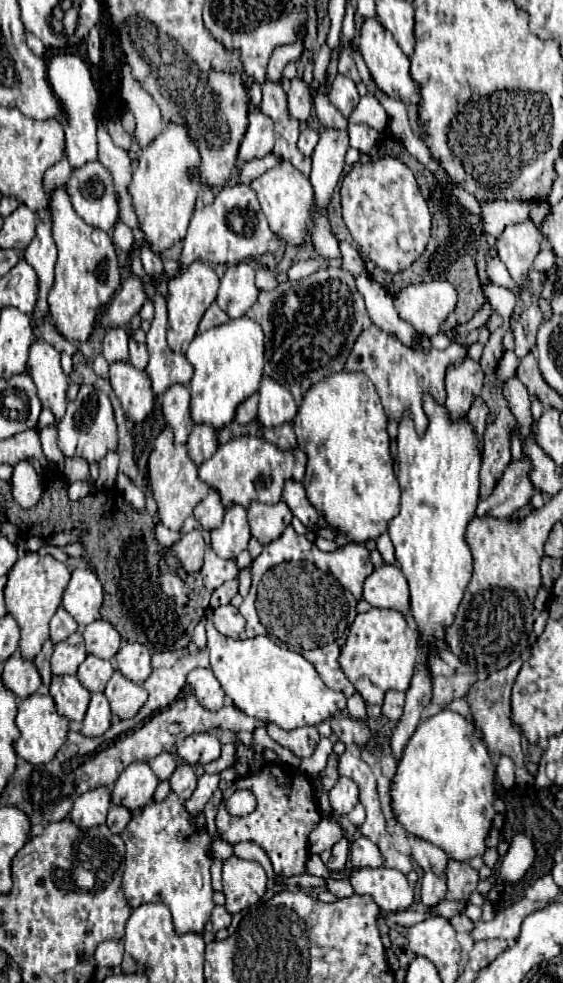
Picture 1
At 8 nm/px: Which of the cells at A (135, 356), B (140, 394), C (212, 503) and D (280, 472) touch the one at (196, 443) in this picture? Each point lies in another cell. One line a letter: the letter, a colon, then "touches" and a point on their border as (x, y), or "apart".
A: apart
B: apart
C: apart
D: touches (210, 456)

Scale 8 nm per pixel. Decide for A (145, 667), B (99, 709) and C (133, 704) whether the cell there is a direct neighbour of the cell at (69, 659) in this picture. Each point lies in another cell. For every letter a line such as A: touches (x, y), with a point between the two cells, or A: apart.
A: apart
B: apart
C: apart

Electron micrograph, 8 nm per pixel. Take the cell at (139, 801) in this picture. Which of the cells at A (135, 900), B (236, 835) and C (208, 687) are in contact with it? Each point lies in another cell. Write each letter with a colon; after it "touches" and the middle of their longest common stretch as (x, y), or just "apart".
A: touches (143, 805)
B: apart
C: apart

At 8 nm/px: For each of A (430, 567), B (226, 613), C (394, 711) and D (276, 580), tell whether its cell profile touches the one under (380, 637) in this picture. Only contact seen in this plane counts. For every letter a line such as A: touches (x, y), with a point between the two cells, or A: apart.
A: touches (415, 632)
B: apart
C: touches (391, 689)
D: touches (340, 664)

